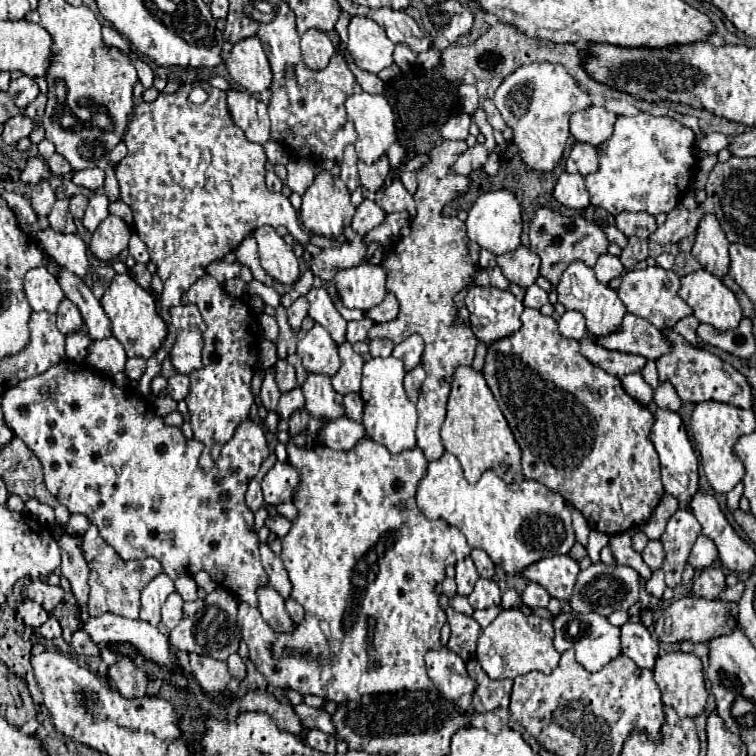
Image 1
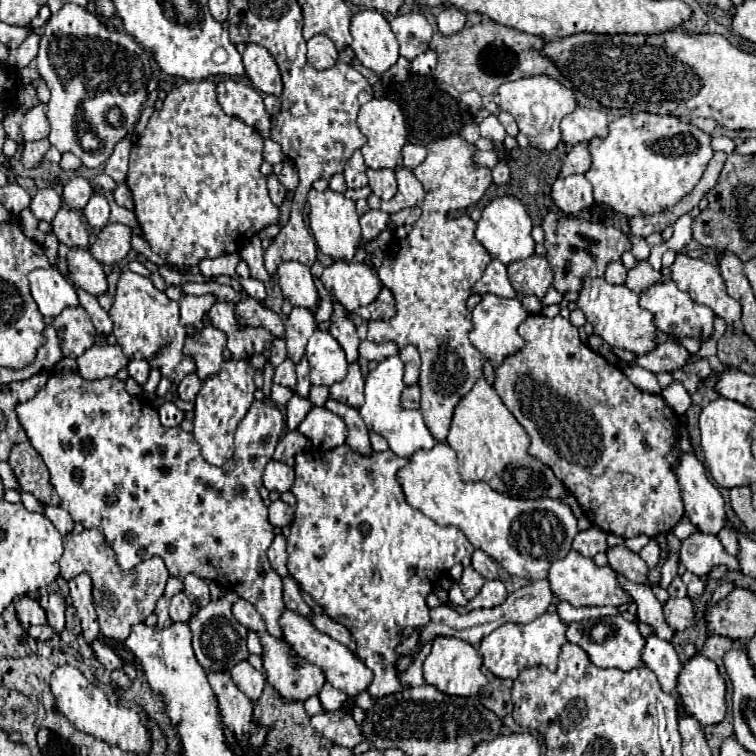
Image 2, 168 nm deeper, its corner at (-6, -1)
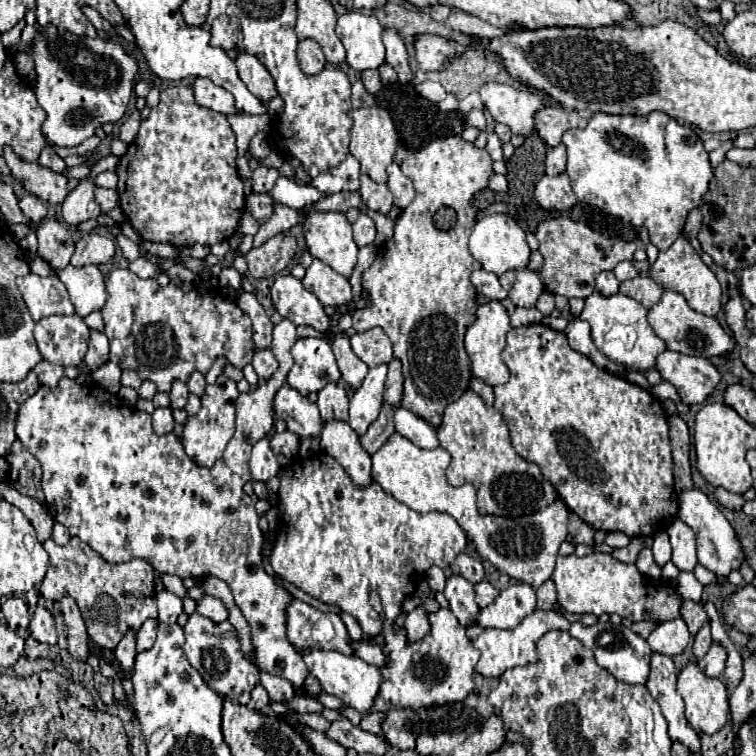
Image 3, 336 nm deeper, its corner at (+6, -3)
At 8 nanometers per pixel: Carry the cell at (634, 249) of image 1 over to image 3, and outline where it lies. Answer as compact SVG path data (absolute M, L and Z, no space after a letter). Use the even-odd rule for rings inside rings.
M638 275L634 279L628 279L624 283L620 283L620 293L640 301L644 307L652 307L660 301L662 297L662 287L656 285L648 275Z

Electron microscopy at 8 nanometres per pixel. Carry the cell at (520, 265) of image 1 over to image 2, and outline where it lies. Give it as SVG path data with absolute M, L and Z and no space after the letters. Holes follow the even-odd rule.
M532 255L522 261L514 261L508 265L508 277L512 287L522 295L536 295L538 299L552 285L552 269L546 257Z

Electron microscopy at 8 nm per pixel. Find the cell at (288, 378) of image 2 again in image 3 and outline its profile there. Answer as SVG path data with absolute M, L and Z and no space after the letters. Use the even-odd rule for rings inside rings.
M256 349L252 365L254 365L254 371L258 373L260 379L268 379L278 369L278 361L274 359L270 349Z

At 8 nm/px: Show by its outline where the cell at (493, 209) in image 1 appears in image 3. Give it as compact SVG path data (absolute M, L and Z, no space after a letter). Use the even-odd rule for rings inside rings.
M504 213L498 215L486 215L482 217L470 235L470 253L472 257L490 273L502 275L506 271L516 271L516 269L526 269L528 261L530 261L530 247L526 243L526 233L522 231L522 227Z

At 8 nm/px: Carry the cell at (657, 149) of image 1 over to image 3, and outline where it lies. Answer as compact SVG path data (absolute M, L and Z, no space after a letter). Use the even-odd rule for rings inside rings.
M652 111L648 115L596 113L584 129L568 129L562 135L562 143L566 145L568 153L566 173L570 175L578 201L594 205L612 217L632 223L634 227L648 229L650 241L660 251L666 251L682 233L688 213L702 205L702 197L708 191L710 179L714 177L708 153L694 129L684 127L660 111Z

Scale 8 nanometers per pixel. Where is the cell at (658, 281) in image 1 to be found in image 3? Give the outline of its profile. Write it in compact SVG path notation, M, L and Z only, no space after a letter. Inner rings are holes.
M664 291L662 299L656 303L656 307L650 309L648 323L652 325L654 333L666 341L666 345L672 351L682 353L682 355L712 359L712 357L728 355L736 349L734 339L720 327L716 317L708 317L708 315L702 315L702 313L690 309L686 299L680 293L674 293L674 291Z

